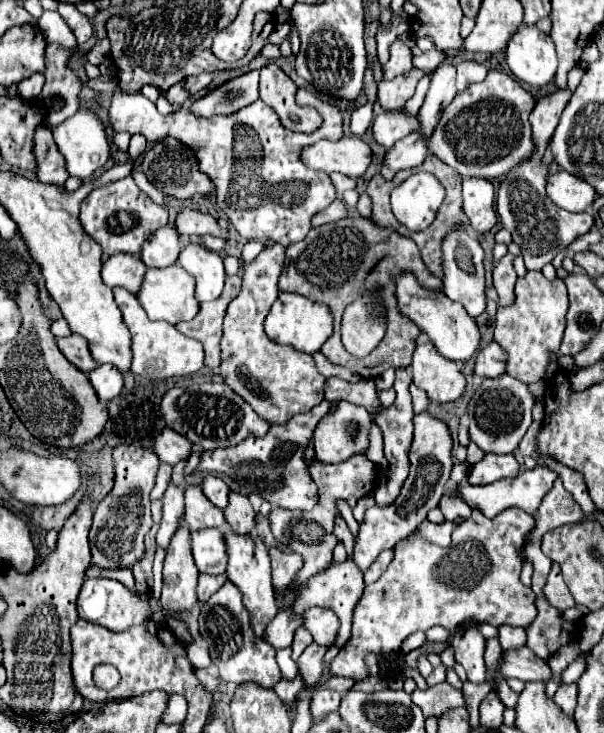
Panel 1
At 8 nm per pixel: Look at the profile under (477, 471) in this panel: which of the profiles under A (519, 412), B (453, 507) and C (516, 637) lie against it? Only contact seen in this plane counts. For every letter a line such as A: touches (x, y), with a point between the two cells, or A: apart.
A: touches (498, 453)
B: apart
C: apart

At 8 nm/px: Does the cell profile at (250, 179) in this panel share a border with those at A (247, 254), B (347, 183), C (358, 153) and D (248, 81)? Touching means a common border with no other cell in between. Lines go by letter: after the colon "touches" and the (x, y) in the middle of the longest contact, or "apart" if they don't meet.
A: touches (256, 240)
B: touches (333, 186)
C: touches (314, 143)
D: touches (222, 114)

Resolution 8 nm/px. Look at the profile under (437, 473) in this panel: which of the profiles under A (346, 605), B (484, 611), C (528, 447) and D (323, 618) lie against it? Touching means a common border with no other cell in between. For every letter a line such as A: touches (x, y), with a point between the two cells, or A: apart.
A: touches (357, 566)
B: touches (402, 539)
C: apart
D: apart

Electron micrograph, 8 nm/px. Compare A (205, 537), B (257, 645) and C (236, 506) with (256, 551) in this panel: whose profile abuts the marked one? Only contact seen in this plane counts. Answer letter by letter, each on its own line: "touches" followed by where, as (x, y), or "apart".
A: touches (226, 551)
B: touches (246, 609)
C: touches (236, 533)

